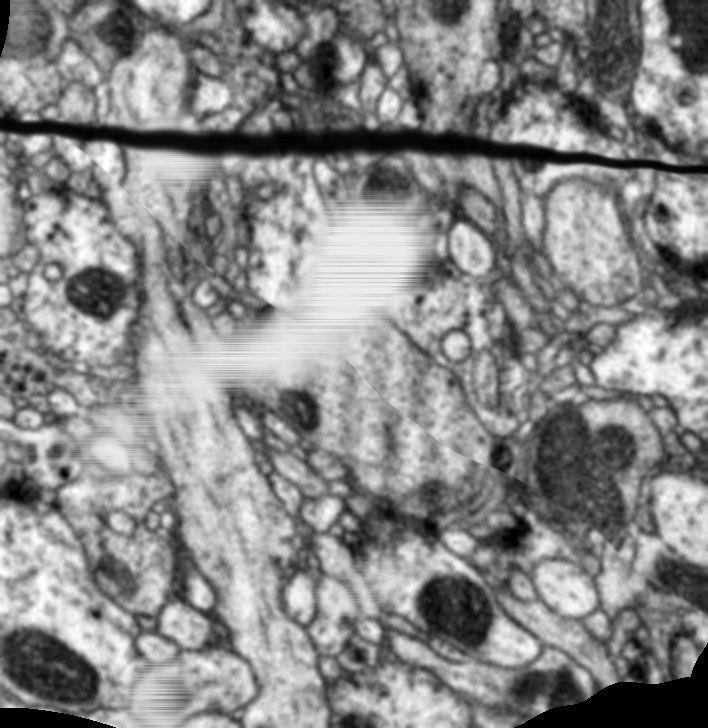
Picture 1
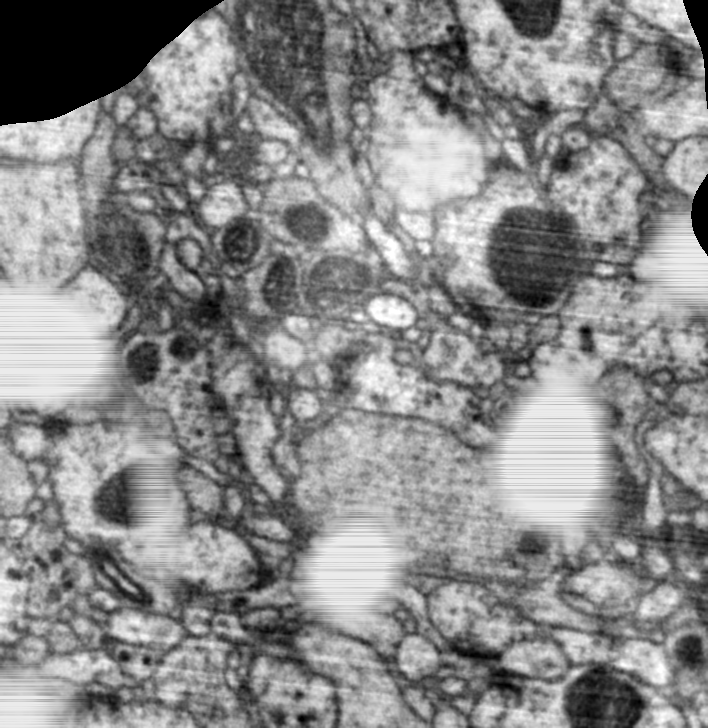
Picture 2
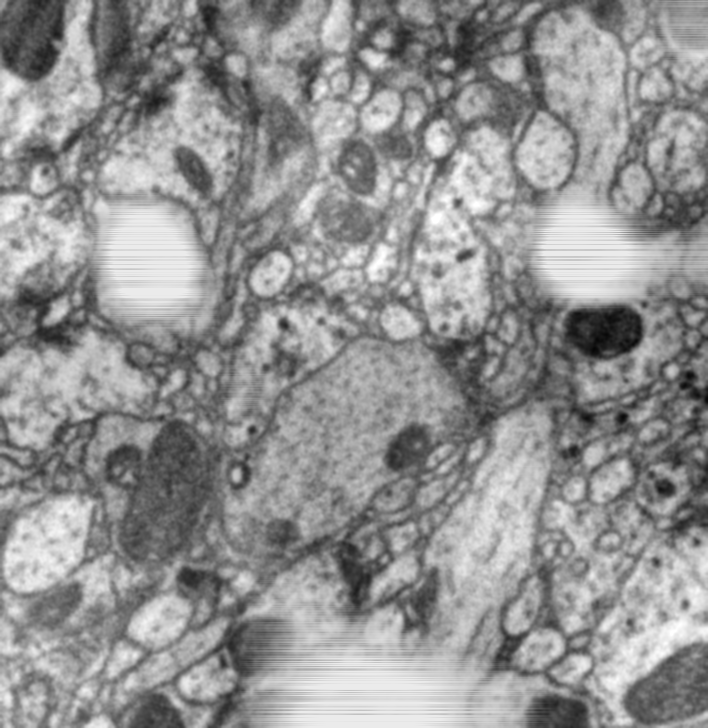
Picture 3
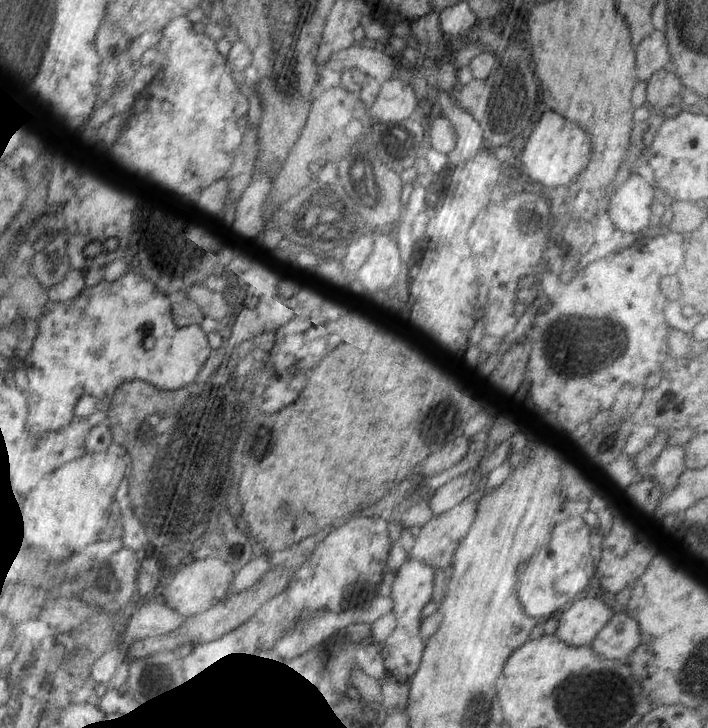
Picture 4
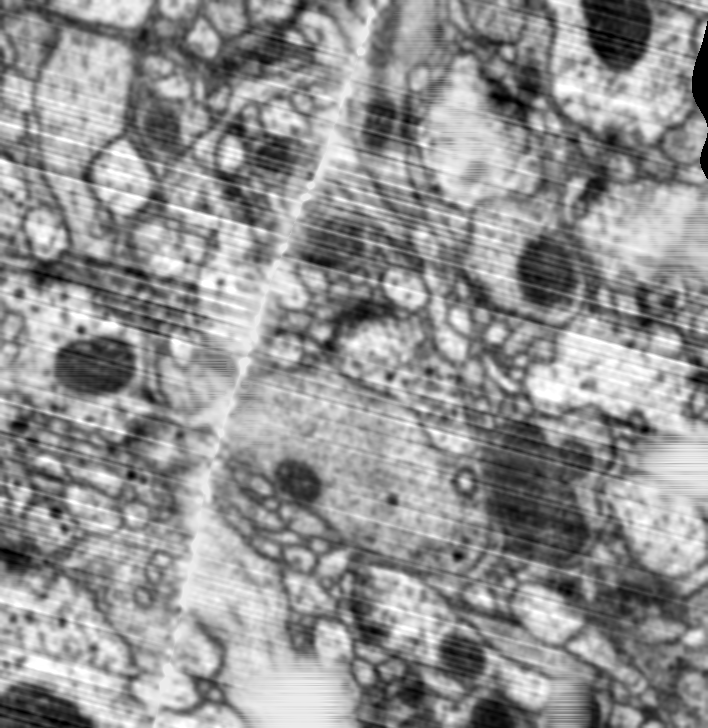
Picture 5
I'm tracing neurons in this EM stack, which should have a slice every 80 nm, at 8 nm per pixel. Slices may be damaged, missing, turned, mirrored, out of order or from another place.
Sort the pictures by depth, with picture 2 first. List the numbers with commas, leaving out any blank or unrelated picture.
2, 4, 5, 3, 1

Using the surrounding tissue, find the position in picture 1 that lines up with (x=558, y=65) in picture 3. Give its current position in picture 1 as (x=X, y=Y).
(x=171, y=90)

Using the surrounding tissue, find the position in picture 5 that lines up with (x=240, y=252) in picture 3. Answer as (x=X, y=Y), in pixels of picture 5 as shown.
(x=434, y=263)

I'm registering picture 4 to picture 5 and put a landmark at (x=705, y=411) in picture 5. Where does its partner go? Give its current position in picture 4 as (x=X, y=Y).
(x=17, y=399)

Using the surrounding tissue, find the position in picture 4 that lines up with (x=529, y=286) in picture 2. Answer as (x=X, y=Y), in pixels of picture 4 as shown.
(x=189, y=259)

